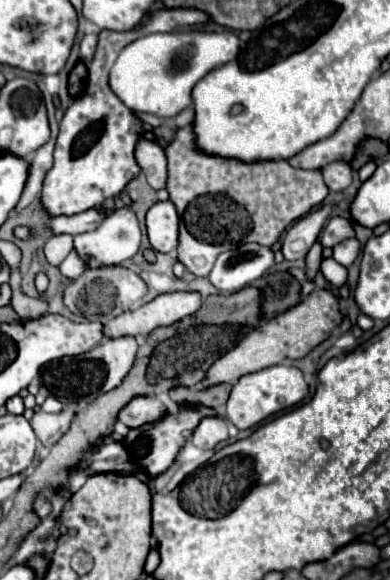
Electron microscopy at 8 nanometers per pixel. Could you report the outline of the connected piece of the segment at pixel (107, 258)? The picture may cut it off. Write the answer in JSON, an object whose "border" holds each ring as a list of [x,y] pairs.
{"border":[[[129,206],[115,208],[113,214],[103,218],[103,222],[101,222],[101,226],[97,226],[97,230],[75,236],[75,248],[77,248],[79,256],[85,260],[87,268],[121,264],[123,260],[129,260],[131,256],[135,256],[139,246],[141,246],[141,228],[139,228],[139,220],[137,220],[135,212]]]}

